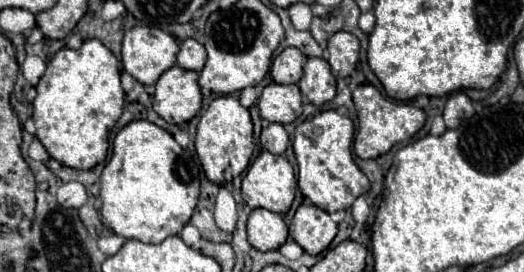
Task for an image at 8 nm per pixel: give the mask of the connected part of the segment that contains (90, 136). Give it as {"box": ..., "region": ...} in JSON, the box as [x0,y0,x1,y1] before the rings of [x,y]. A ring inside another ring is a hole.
{"box":[35,39,125,171],"region":[[[87,39],[77,51],[61,49],[47,63],[47,71],[35,89],[35,137],[43,143],[47,153],[61,165],[83,171],[103,163],[109,149],[109,131],[121,117],[125,99],[119,83],[117,57],[99,39]]]}

